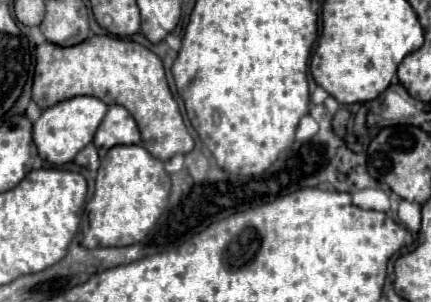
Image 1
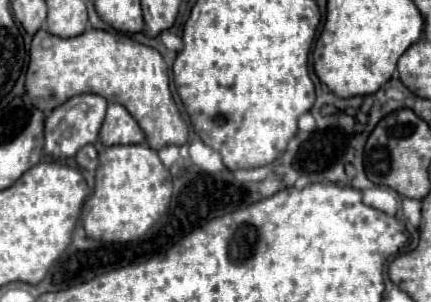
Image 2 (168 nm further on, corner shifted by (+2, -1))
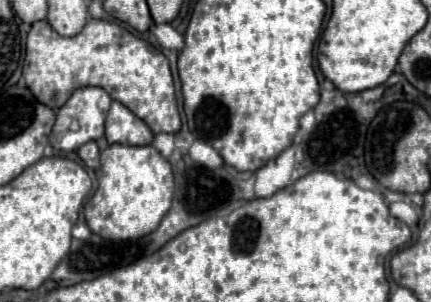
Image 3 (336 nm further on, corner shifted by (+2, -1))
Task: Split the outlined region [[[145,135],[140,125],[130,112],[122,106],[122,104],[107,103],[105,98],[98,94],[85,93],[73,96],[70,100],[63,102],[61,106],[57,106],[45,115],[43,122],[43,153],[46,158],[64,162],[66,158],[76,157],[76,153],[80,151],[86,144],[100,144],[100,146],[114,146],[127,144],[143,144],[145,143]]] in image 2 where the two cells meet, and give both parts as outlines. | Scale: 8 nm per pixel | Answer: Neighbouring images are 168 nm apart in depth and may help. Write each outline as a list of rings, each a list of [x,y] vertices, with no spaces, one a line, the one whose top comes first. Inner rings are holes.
[[[93,93],[79,94],[73,96],[70,100],[63,102],[61,106],[57,106],[45,115],[43,122],[43,153],[46,158],[64,162],[66,158],[76,157],[76,153],[80,151],[86,144],[98,144],[99,130],[102,127],[104,117],[106,117],[107,106],[109,103],[102,96]]]
[[[109,103],[99,130],[98,144],[107,147],[145,142],[144,132],[130,112],[122,104]]]

